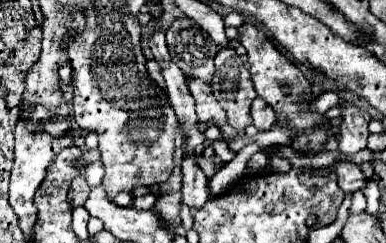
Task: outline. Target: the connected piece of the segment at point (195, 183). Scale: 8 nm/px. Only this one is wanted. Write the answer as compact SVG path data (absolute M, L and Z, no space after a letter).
M186 157L182 161L182 203L194 209L202 209L208 201L208 179L200 167L194 165L194 157Z

